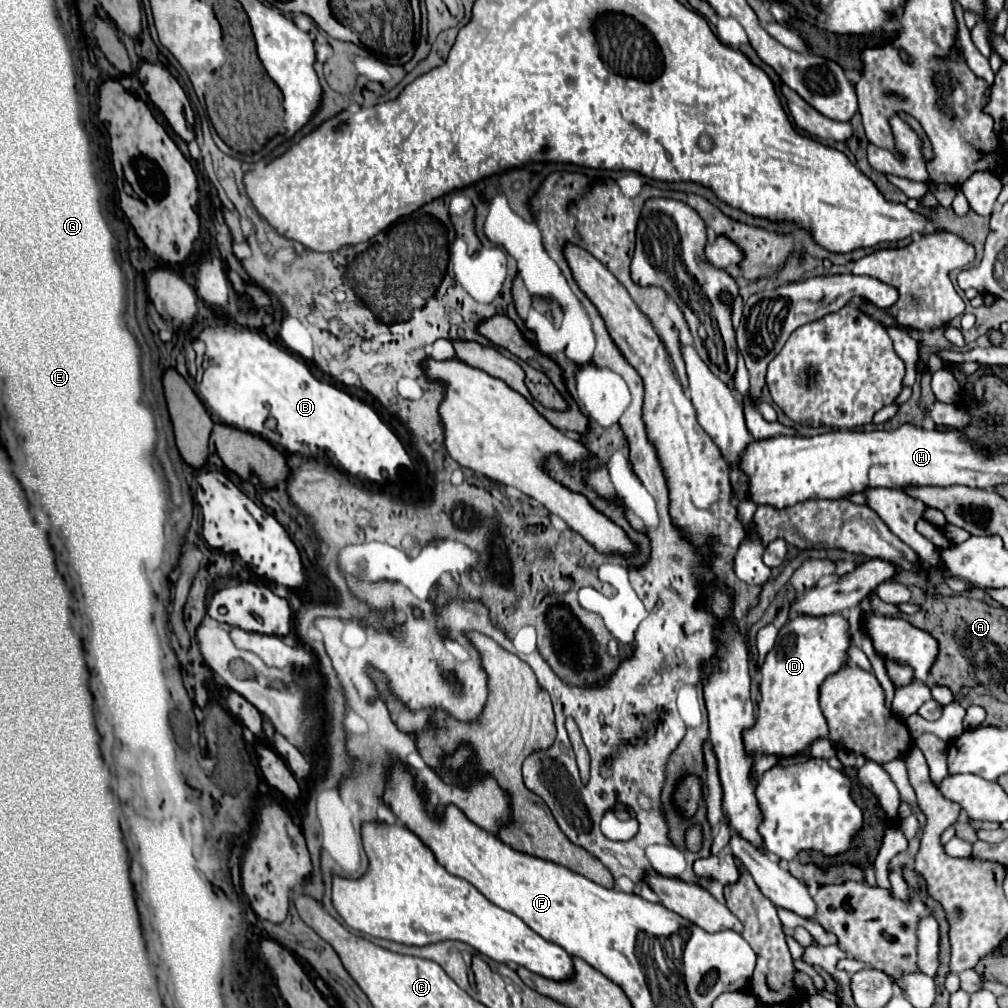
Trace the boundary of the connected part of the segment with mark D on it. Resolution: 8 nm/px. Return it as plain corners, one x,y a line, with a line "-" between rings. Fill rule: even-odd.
794,613
778,631
774,649
760,665
762,685
758,701
758,719
752,729
744,731
748,753
792,757
806,751
818,737
828,737
828,723
818,705
820,685
824,679
848,663
850,625
840,613
834,615
800,615

